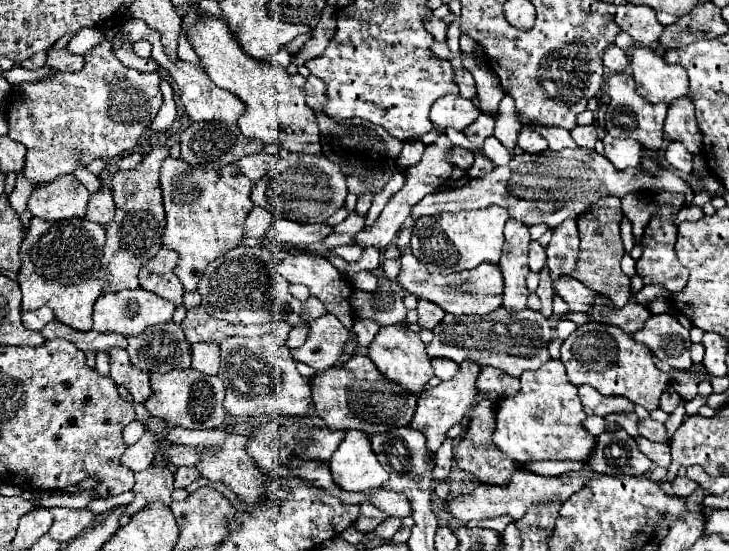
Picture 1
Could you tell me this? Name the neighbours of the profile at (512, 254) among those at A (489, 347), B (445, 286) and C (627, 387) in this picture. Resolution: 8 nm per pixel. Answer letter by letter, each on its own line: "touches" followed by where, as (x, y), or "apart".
A: touches (513, 310)
B: touches (501, 272)
C: apart

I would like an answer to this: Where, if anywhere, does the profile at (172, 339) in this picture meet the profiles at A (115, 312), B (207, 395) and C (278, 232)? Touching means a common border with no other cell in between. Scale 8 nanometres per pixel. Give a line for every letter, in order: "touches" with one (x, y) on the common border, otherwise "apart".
A: touches (149, 327)
B: touches (169, 370)
C: apart

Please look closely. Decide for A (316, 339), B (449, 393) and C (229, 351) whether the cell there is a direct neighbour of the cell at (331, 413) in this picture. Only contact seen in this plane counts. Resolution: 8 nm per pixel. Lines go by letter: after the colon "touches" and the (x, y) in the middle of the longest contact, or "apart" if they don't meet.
A: touches (327, 368)
B: touches (415, 409)
C: touches (310, 394)

